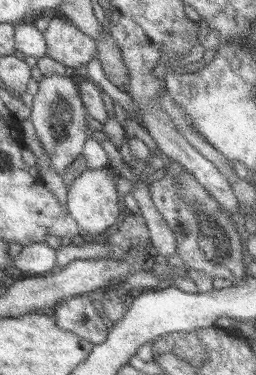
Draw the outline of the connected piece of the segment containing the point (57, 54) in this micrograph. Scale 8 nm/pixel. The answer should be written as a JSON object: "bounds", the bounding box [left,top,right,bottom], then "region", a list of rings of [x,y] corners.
{"bounds":[43,16,96,71],"region":[[[55,16],[50,19],[43,36],[47,47],[46,56],[66,66],[69,71],[96,62],[96,42],[70,22]]]}

